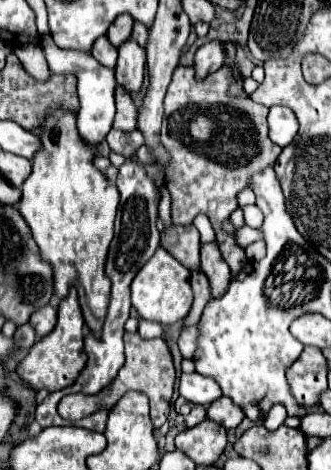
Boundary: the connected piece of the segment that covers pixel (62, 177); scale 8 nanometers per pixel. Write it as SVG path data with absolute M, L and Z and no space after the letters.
M54 111L52 117L42 125L40 141L44 145L42 151L32 159L32 173L22 185L22 201L18 205L22 217L26 219L34 241L38 243L40 257L52 265L54 271L54 295L62 301L72 287L78 289L78 299L82 305L82 313L86 325L94 335L102 335L102 319L106 317L106 307L110 301L110 279L106 279L106 255L114 235L114 217L118 209L118 189L108 183L108 179L92 165L92 147L86 145L76 131L76 115Z

